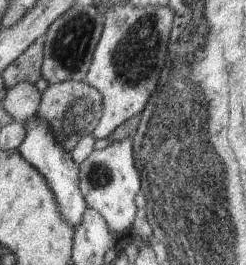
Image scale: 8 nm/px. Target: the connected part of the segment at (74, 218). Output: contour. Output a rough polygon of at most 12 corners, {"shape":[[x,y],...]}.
{"shape":[[40,116],[18,151],[48,182],[73,229],[88,207],[79,165]]}

